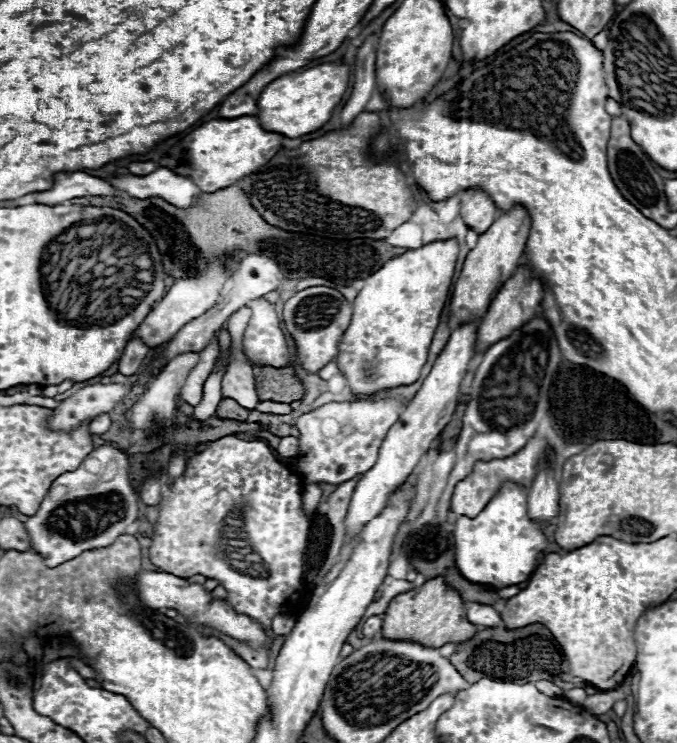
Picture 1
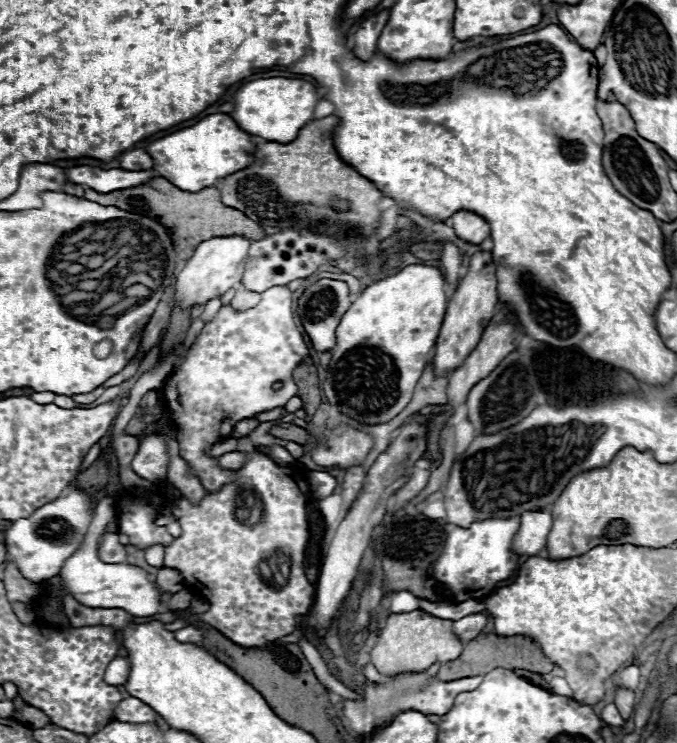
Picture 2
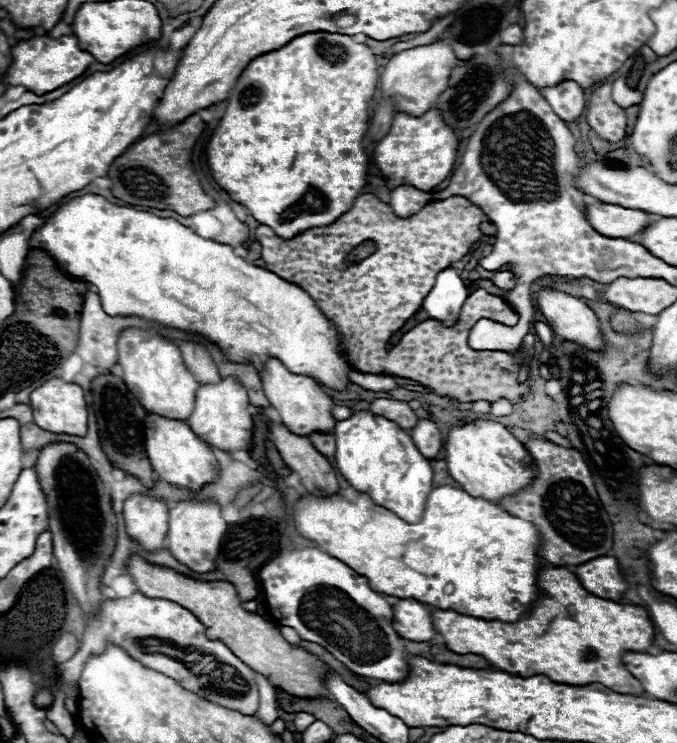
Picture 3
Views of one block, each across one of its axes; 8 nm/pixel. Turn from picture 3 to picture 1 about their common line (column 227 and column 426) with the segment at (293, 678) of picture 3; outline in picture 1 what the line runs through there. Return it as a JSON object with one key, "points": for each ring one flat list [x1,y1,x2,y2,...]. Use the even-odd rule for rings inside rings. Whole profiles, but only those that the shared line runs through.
{"points":[[436,576,422,584,420,588,408,590,400,596,396,596,384,618,382,636,384,638,410,638,414,642,422,642,424,646,442,646,448,642,462,642,462,638,470,638,470,634,476,634,476,624,468,622,466,618,466,604,462,596,450,588,442,576]]}

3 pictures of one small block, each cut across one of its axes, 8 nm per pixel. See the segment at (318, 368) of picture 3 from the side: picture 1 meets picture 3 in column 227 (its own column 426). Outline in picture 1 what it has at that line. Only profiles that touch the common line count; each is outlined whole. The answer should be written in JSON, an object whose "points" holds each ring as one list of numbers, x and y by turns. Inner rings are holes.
{"points":[[438,240,432,244,424,244,416,250,408,250,400,256,390,258,378,272,366,278,364,288,356,296,352,308,352,322,340,340,340,354,336,358,340,370,344,372,354,396,370,396,378,390,412,384,418,380,420,370,426,362,428,348,434,336,434,330,440,322,442,308,448,298,448,290,454,276,454,266,458,258,458,240]]}

